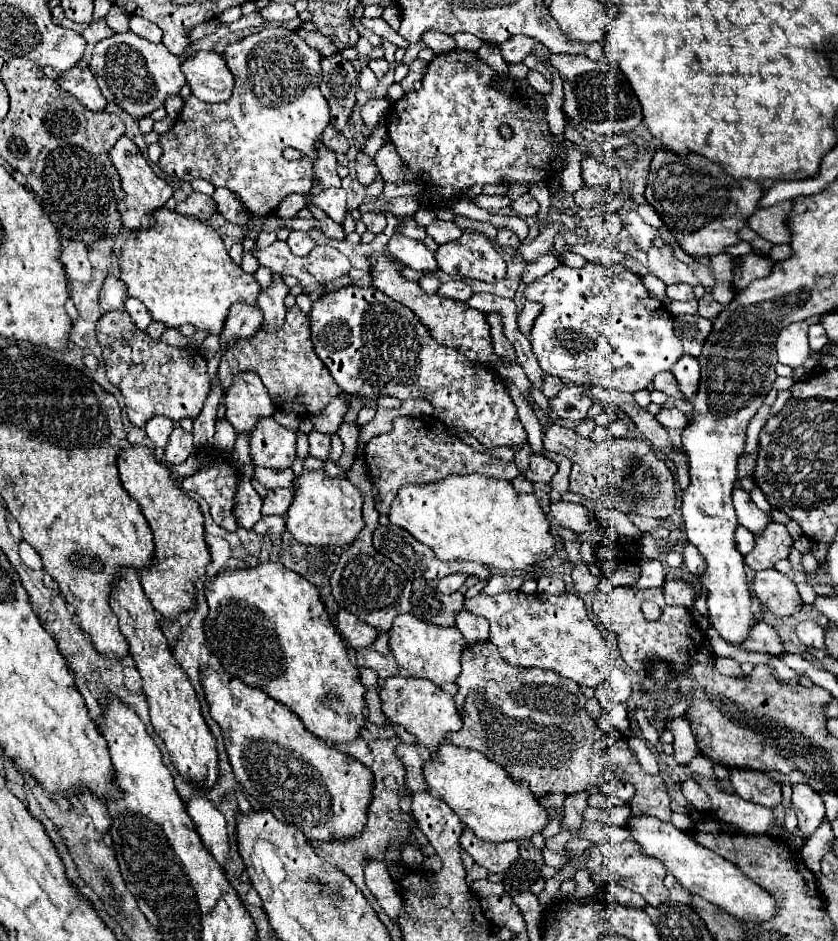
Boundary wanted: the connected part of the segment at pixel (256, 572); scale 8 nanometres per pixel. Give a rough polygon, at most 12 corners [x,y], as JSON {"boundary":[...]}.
{"boundary":[[280,563],[206,583],[210,651],[328,745],[366,687]]}

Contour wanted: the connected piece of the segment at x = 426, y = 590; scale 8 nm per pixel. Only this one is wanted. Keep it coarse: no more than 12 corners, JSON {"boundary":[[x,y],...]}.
{"boundary":[[422,587],[410,597],[412,613],[450,627],[464,609],[460,591],[444,595]]}

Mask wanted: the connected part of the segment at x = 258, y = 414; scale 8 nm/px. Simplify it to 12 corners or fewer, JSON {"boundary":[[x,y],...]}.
{"boundary":[[242,373],[224,397],[236,435],[276,407],[258,375]]}

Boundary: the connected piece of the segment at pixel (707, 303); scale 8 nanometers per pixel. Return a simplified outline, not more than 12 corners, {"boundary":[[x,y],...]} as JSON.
{"boundary":[[710,293],[698,301],[698,315],[714,319],[720,315],[720,305]]}

